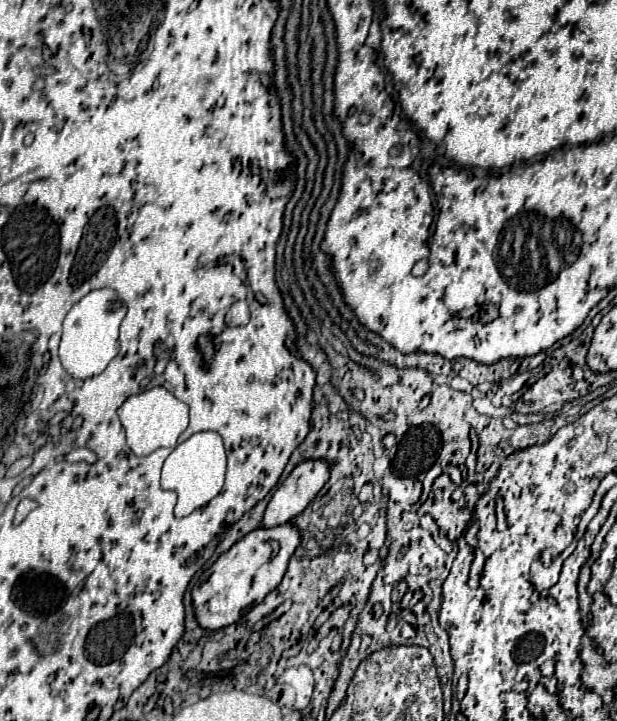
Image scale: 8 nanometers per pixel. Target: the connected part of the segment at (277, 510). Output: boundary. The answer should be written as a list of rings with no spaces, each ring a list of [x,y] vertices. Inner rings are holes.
[[[307,459],[299,463],[273,493],[265,509],[263,527],[275,527],[293,521],[323,489],[327,479],[329,467],[323,463],[323,459]]]

